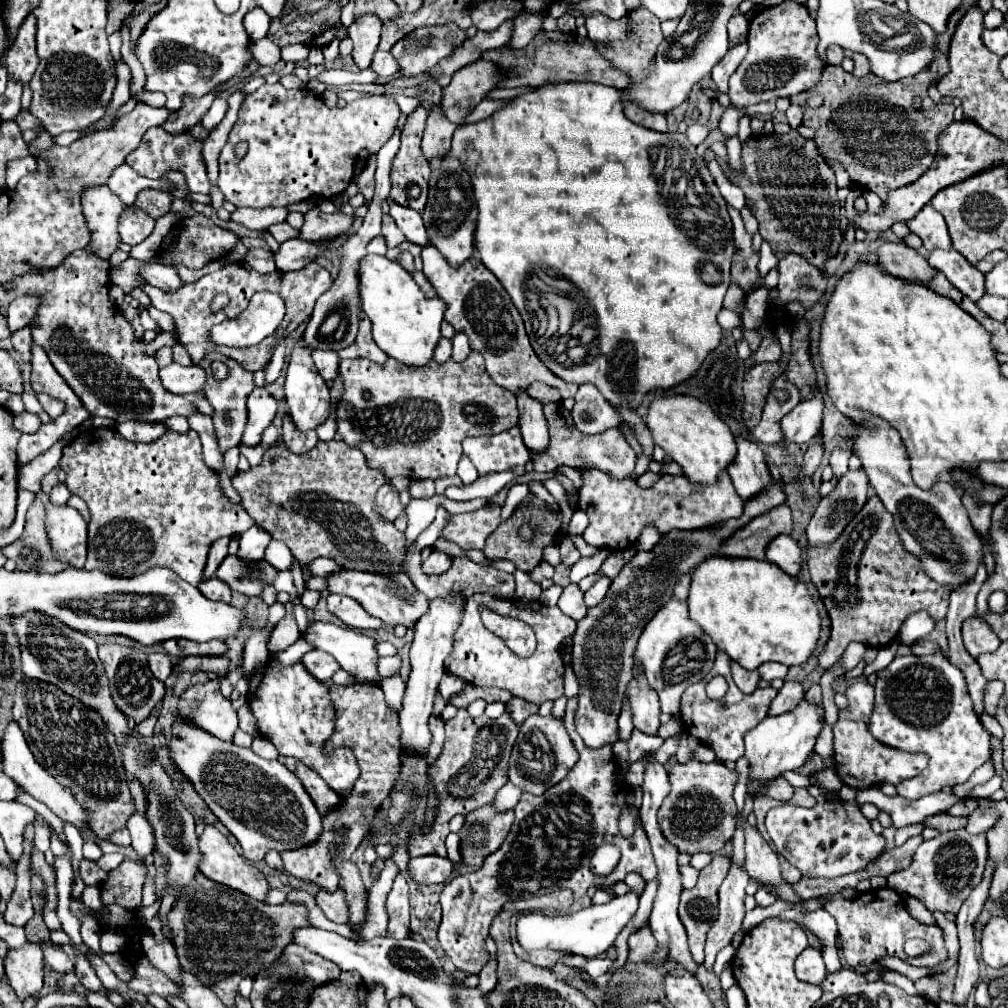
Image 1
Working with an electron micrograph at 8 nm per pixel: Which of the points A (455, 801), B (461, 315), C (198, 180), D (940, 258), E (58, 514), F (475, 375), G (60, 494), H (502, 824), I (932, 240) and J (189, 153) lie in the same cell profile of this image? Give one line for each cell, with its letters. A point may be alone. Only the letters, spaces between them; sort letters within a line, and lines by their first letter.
A
B
C J
D
E
F
G
H
I

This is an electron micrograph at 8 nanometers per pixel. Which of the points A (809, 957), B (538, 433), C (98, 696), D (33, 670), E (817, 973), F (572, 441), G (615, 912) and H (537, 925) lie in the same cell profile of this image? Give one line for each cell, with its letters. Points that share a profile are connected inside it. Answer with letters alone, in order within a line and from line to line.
A E
B
C D
F
G H

